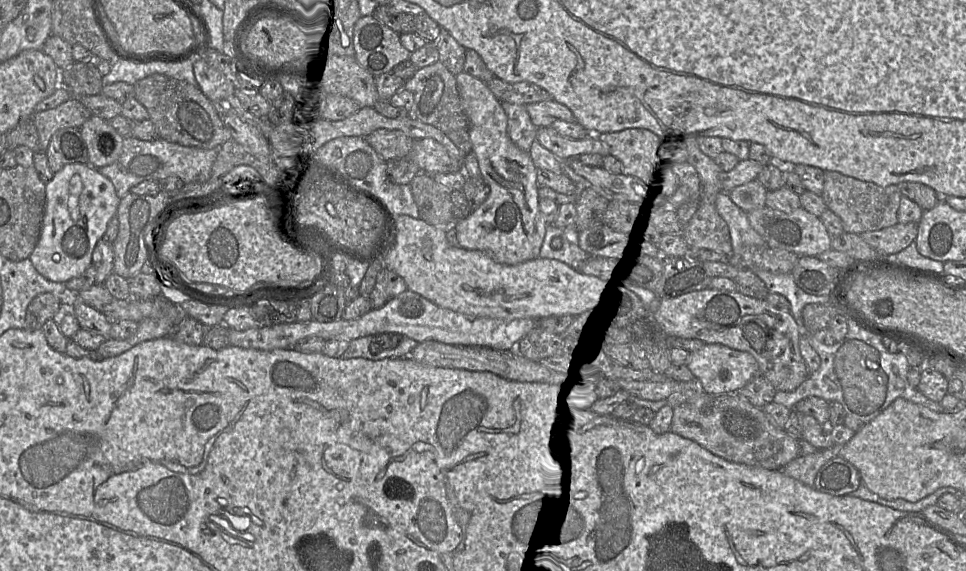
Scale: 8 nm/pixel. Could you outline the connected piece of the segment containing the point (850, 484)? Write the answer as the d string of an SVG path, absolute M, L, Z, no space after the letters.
M837 456L827 461L817 472L813 488L834 496L845 496L856 491L861 484L857 468Z

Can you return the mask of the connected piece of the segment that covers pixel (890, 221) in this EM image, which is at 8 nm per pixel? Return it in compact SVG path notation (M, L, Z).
M825 171L821 196L827 207L842 220L845 232L862 234L898 223L902 193L897 185L881 187L873 182L862 181L840 172Z

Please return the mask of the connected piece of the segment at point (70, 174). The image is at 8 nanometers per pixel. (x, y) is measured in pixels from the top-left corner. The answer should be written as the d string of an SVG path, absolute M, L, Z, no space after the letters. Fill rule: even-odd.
M73 163L65 165L61 170L54 173L53 178L46 183L46 206L45 214L42 221L42 230L40 238L29 259L31 260L35 269L46 279L54 282L62 282L70 280L71 278L80 276L92 264L92 254L100 239L103 238L109 221L117 214L120 198L117 196L113 183L99 170L90 164Z

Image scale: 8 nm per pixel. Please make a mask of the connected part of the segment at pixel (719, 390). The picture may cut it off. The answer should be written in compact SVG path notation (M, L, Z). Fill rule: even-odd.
M716 343L704 344L699 350L691 352L687 366L699 387L710 395L738 392L755 375L760 374L758 363L750 353Z

